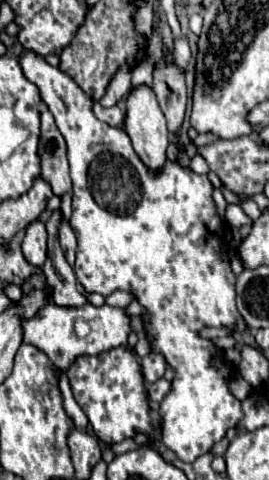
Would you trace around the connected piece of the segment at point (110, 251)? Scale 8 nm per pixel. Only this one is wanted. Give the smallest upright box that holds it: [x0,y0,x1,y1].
[20,51,242,461]

